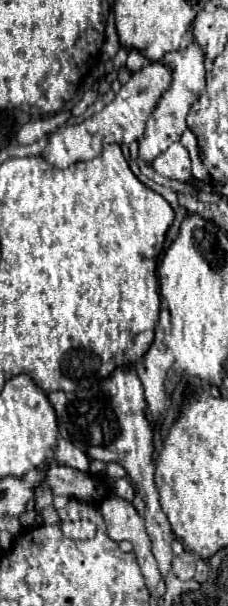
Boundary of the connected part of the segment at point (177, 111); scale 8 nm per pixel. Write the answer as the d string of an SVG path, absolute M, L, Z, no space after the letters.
M194 41L188 43L186 49L176 51L176 53L168 53L162 59L164 65L172 67L172 83L170 89L160 97L158 105L154 107L148 123L146 123L146 133L142 137L142 141L138 141L138 151L140 157L150 163L154 157L158 157L162 151L168 149L170 143L178 141L182 131L186 129L186 115L190 111L190 107L202 97L202 93L206 91L206 71L204 71L204 57L198 51L198 45Z

